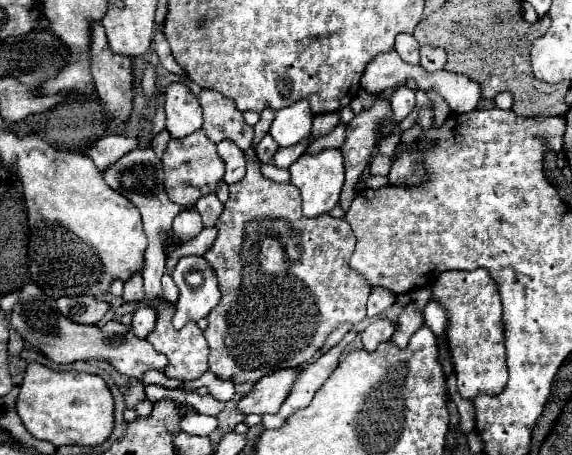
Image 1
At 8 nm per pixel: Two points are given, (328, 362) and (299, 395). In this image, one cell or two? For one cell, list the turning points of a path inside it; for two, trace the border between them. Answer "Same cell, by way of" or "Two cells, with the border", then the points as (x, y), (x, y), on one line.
Same cell, by way of (299, 394)

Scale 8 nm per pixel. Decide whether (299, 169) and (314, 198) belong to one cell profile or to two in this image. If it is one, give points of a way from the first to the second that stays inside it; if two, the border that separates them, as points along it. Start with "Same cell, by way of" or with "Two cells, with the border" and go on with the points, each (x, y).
Same cell, by way of (317, 195)

